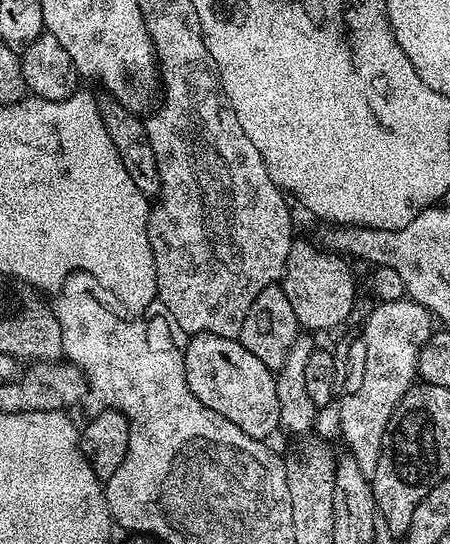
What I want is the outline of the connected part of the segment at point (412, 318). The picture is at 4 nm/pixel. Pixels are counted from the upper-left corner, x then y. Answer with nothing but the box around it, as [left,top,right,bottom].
[338,297,432,477]

